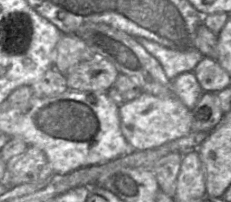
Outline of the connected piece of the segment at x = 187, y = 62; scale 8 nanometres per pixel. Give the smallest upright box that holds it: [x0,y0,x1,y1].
[136,38,204,80]

